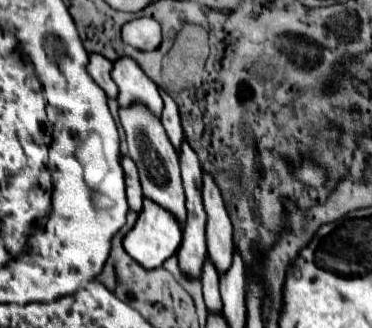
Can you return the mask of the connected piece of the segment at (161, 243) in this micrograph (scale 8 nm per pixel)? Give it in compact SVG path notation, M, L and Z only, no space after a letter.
M143 198L143 210L137 224L125 236L123 246L143 268L159 268L181 244L181 224L173 214Z

